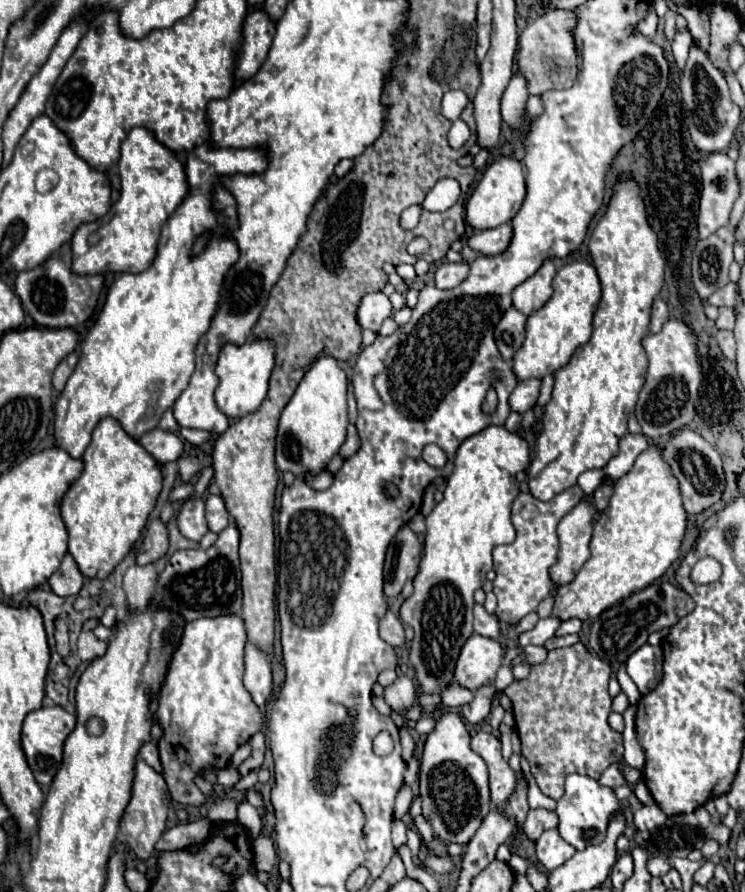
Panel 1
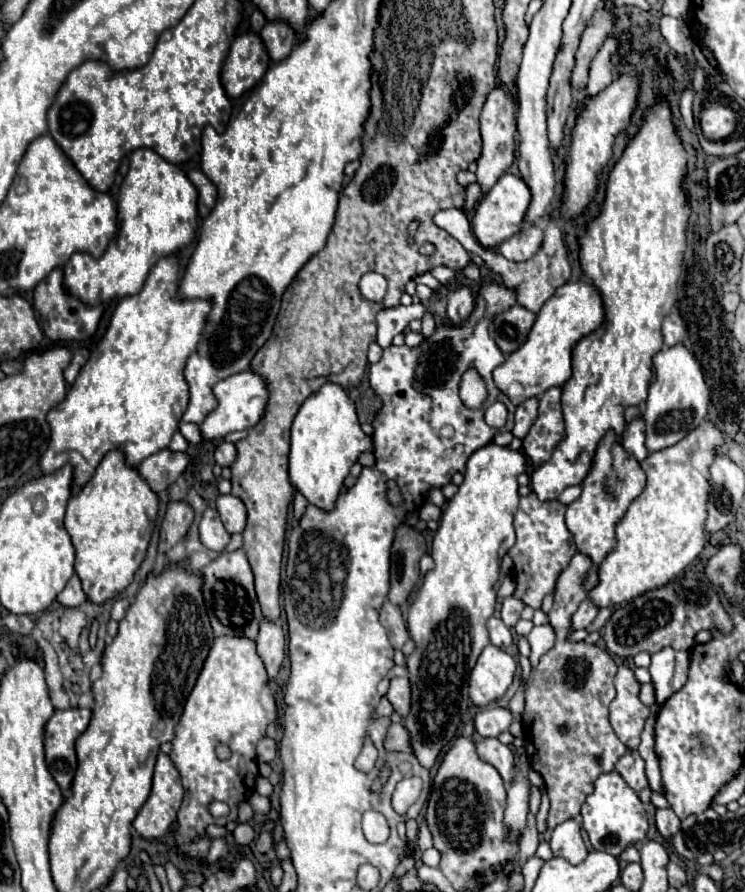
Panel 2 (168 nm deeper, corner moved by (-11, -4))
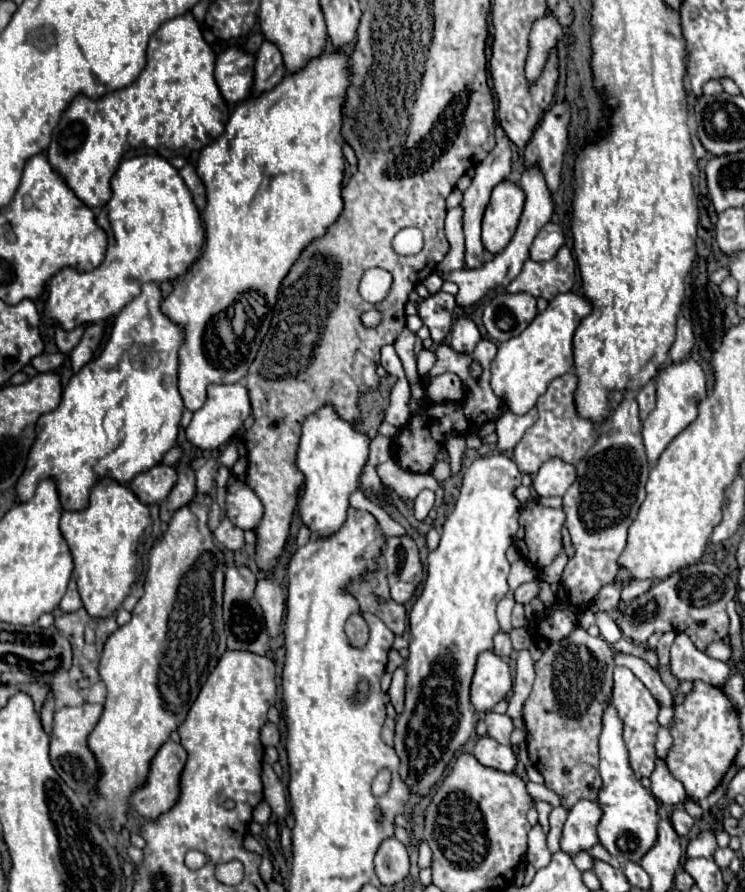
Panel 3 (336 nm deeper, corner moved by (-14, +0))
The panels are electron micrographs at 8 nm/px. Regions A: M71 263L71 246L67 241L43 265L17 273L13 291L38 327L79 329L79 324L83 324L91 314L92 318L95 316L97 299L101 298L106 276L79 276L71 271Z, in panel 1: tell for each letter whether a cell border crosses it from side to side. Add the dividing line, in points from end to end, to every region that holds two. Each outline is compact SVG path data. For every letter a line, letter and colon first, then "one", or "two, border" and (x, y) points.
A: one

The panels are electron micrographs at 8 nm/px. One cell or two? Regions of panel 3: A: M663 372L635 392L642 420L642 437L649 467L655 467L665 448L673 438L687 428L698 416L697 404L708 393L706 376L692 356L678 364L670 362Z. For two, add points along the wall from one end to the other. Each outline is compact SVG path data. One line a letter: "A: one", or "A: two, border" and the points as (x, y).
A: two, border (656, 379), (655, 405), (642, 421)

